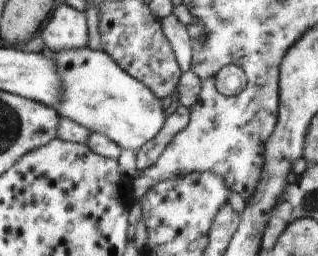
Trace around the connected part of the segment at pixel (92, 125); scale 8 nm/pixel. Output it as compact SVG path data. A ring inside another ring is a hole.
M88 46L61 52L45 52L55 60L59 78L63 82L63 94L59 104L55 106L55 112L60 118L69 118L88 128L91 133L105 134L122 149L134 152L159 134L167 119L161 106L162 100L146 84L141 84L119 68L106 52L91 50Z

